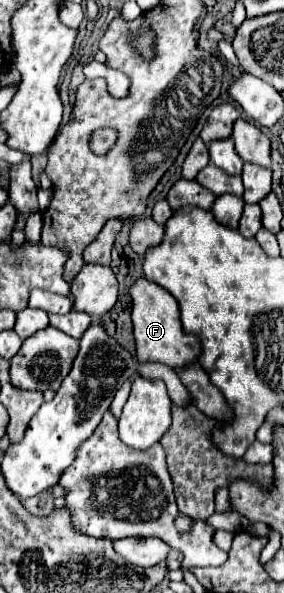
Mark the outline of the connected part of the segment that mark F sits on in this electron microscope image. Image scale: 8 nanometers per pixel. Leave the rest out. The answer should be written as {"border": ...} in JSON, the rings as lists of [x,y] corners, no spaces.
{"border":[[[141,277],[131,287],[131,299],[133,299],[131,315],[133,315],[139,363],[155,361],[155,363],[163,363],[171,369],[183,369],[187,365],[197,363],[197,359],[201,355],[201,341],[197,335],[189,335],[183,331],[181,319],[179,319],[179,305],[171,293],[167,293],[159,285]]]}

